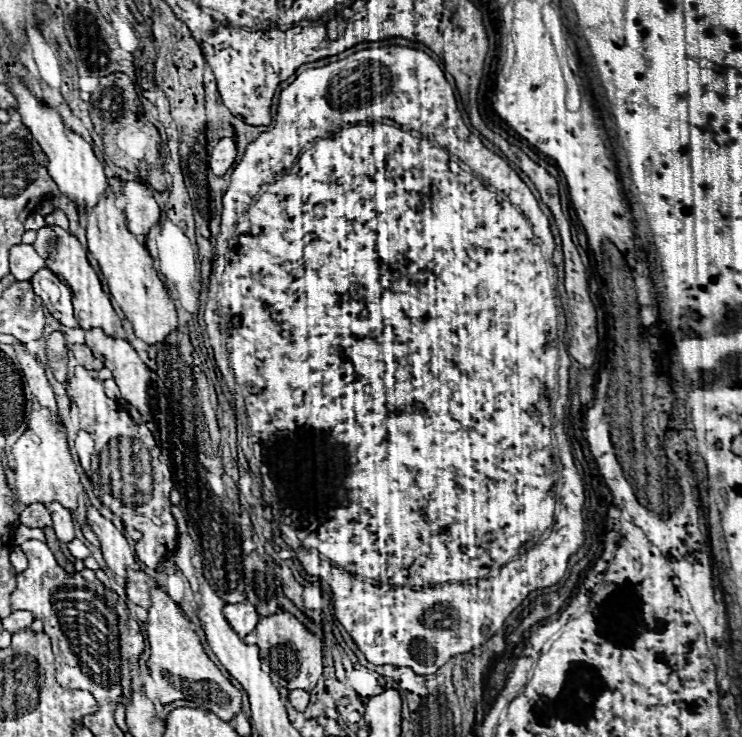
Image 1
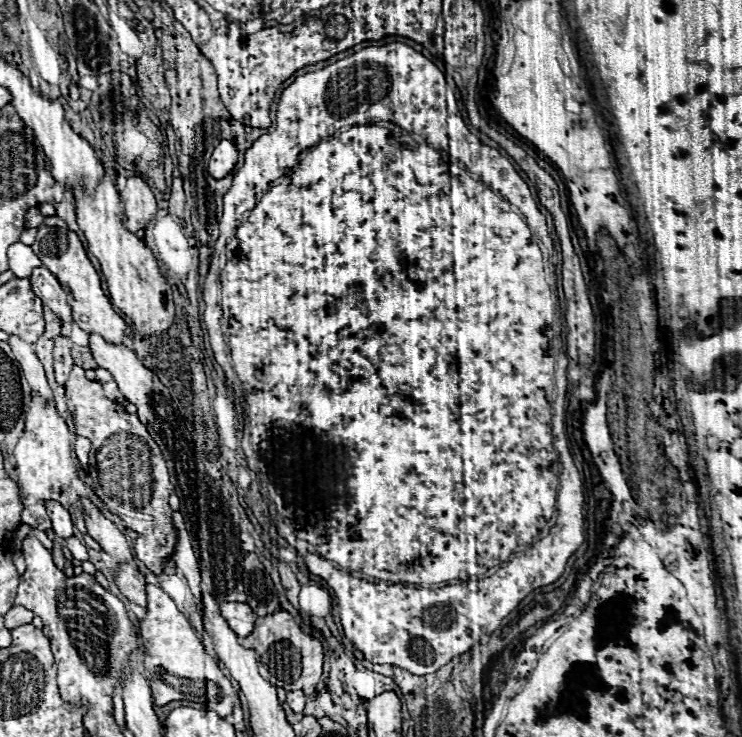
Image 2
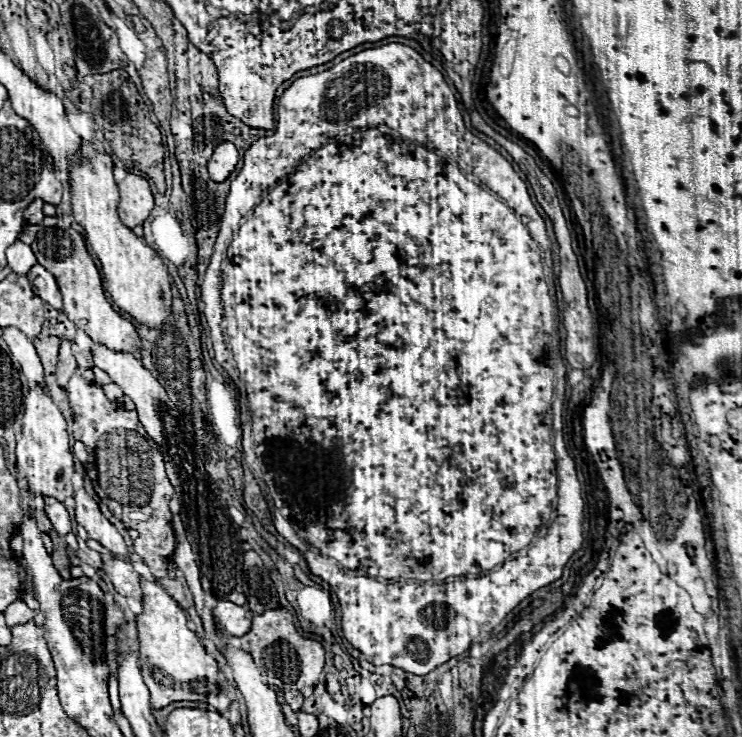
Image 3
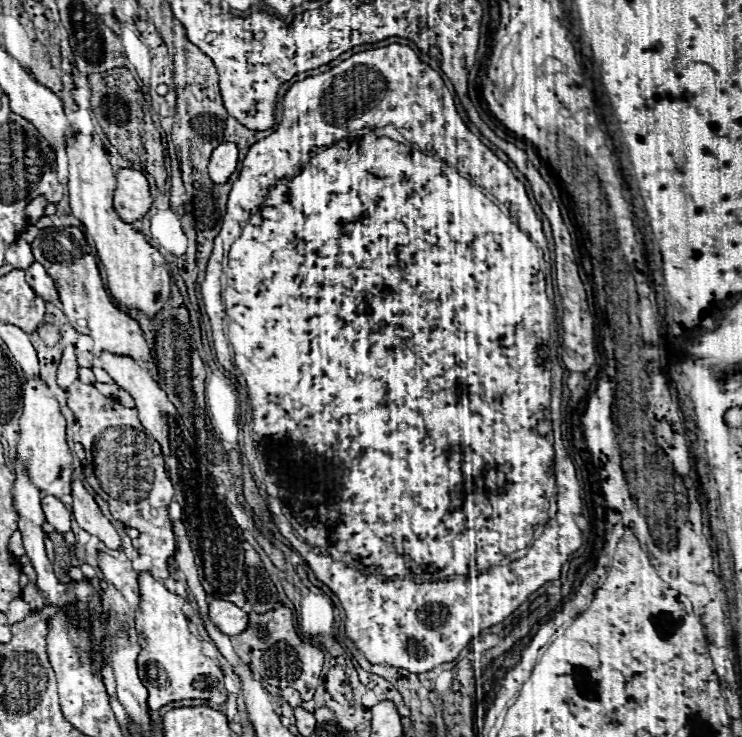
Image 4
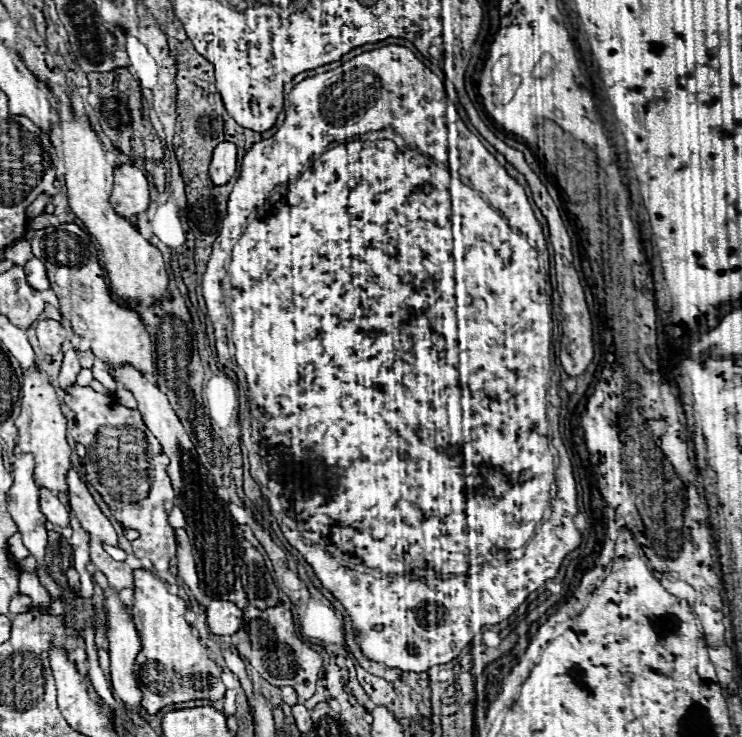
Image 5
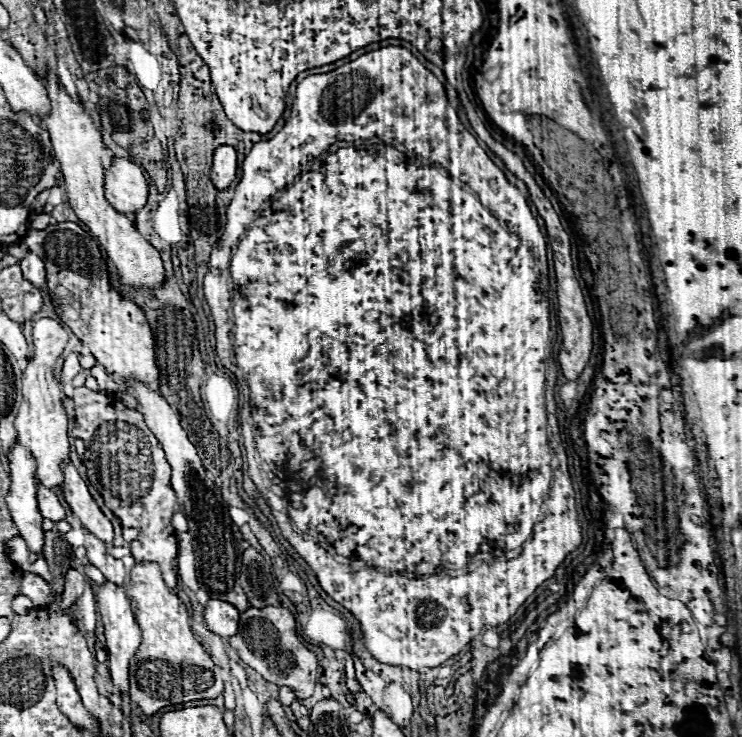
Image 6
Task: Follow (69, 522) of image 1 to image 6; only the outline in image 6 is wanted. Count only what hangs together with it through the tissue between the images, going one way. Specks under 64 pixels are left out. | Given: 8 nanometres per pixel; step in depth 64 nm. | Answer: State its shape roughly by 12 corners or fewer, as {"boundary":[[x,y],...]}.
{"boundary":[[38,482],[36,498],[44,518],[64,520],[56,494]]}

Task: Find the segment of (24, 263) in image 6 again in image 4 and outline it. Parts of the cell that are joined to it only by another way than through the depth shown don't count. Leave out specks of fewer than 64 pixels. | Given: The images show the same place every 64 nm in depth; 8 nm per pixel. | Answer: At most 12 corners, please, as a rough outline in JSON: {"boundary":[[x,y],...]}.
{"boundary":[[42,264],[26,268],[26,282],[36,294],[58,300],[52,278]]}

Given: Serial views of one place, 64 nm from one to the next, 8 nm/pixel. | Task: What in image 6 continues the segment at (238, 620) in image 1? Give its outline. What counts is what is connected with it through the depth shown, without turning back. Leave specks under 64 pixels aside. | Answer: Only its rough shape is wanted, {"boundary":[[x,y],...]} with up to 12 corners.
{"boundary":[[222,600],[204,608],[208,630],[230,638],[240,612]]}

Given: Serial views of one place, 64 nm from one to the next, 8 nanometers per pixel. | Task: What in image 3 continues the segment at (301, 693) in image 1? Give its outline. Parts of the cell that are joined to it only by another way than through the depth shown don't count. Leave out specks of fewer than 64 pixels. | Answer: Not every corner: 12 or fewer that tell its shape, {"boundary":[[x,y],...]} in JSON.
{"boundary":[[284,690],[284,698],[294,712],[300,712],[304,696],[298,690]]}

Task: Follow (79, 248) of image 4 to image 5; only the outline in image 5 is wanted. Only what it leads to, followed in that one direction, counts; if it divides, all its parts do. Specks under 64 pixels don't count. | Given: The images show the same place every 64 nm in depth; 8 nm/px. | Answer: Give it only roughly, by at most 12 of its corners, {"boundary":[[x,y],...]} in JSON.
{"boundary":[[78,224],[34,230],[62,318],[102,362],[154,378],[136,310],[118,304]]}

